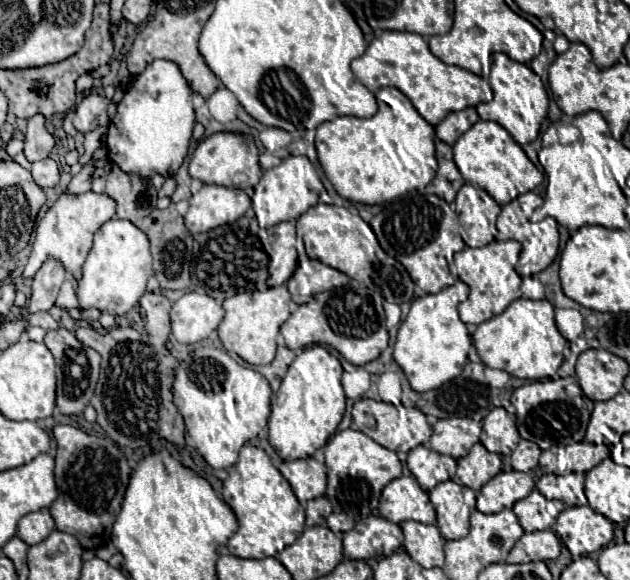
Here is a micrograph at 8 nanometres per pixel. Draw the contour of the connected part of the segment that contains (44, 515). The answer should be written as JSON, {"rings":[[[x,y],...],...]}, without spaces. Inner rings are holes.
{"rings":[[[48,508],[30,512],[22,516],[18,522],[18,538],[24,540],[28,546],[40,544],[42,540],[46,540],[46,536],[50,536],[52,530],[54,530],[54,518],[50,516]]]}

